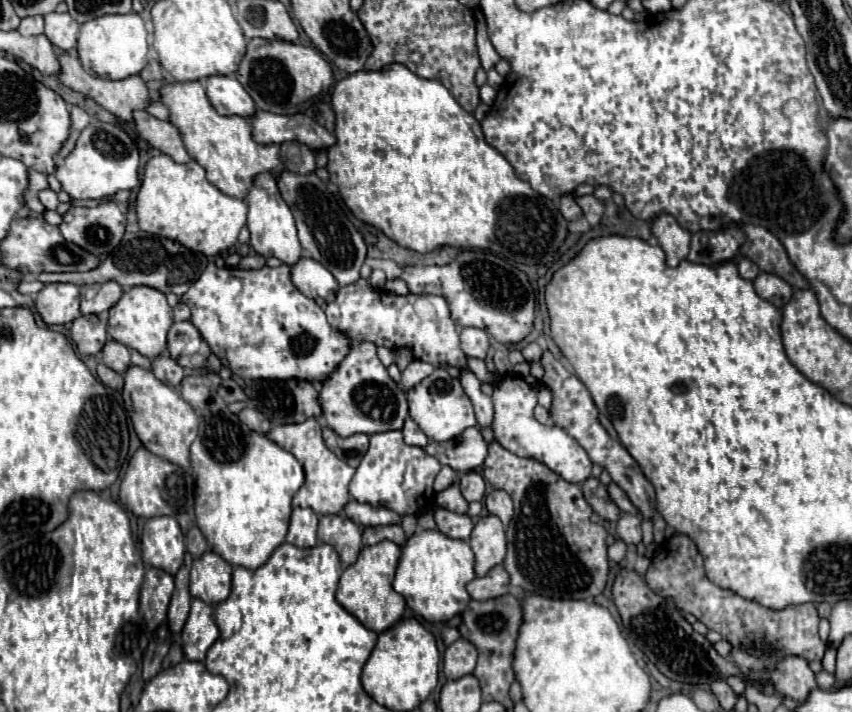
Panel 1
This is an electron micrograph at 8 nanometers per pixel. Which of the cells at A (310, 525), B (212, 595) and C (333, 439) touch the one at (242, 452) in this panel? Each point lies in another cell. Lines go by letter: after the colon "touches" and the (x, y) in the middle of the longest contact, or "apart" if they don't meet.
A: touches (289, 523)
B: touches (221, 557)
C: apart

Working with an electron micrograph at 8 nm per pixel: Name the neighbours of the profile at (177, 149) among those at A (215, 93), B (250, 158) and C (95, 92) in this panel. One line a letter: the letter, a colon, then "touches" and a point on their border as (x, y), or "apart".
A: apart
B: touches (182, 138)
C: touches (135, 112)

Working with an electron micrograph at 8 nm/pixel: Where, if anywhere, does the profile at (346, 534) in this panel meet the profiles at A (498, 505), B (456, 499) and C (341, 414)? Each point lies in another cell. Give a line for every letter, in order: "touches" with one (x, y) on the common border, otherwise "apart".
A: apart
B: apart
C: apart

